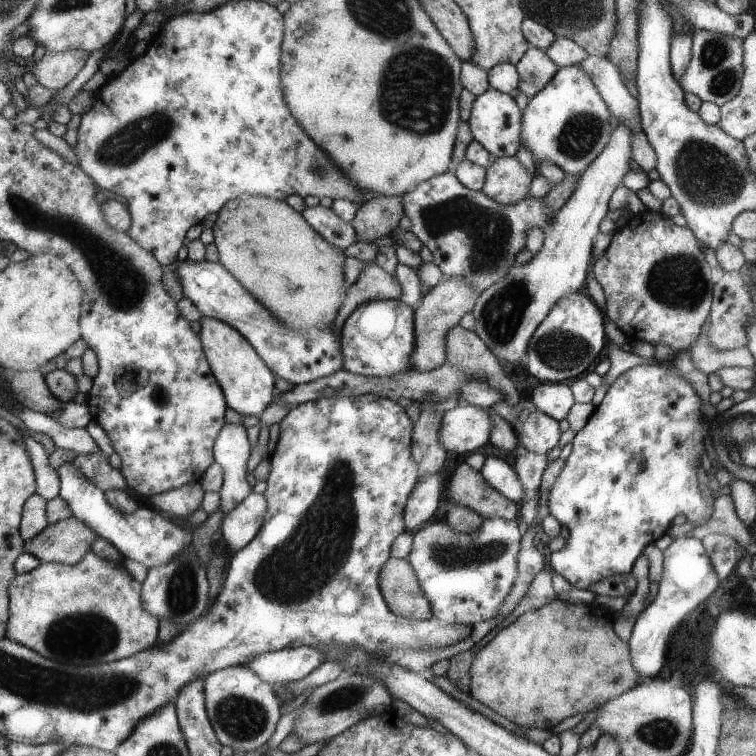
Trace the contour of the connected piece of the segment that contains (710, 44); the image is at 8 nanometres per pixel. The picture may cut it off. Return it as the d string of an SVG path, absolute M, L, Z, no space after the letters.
M699 29L692 34L690 59L680 78L679 86L687 94L695 94L702 102L707 101L720 107L731 100L740 89L743 76L741 37L722 35L710 30Z

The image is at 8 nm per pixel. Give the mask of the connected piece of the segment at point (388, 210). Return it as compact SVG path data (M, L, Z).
M400 197L371 198L359 204L350 223L358 240L370 243L382 236L390 236L403 214Z

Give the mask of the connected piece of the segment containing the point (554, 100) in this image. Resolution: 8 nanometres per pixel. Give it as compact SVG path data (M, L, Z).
M577 65L558 67L554 77L527 100L522 114L521 138L535 162L545 159L555 163L566 175L580 175L607 144L612 131L609 116L608 105L601 92L581 67Z

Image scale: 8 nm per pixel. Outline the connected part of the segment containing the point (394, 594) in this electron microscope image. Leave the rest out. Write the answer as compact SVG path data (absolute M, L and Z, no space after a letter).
M389 557L379 569L378 585L390 610L400 617L424 621L433 616L430 601L418 585L418 577L406 558Z

